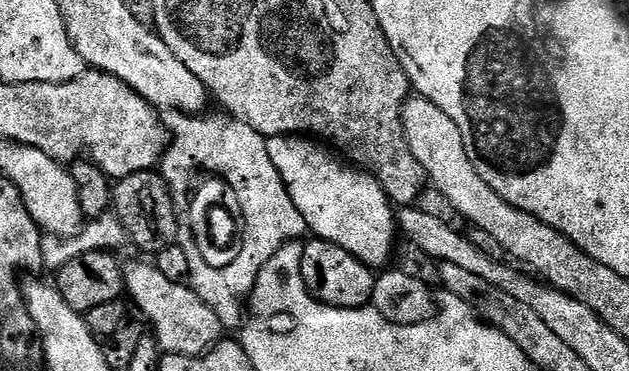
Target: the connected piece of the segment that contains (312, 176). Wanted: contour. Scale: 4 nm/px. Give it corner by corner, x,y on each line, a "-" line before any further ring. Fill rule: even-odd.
276,134
268,139
267,152
291,200
295,200
295,208
299,208
306,227
312,233
314,230
317,233
314,235
320,241
342,246
370,268
390,265
393,245
397,238
399,242
395,207
380,182
369,171
344,161
336,162
332,158
334,155
324,145
309,136

